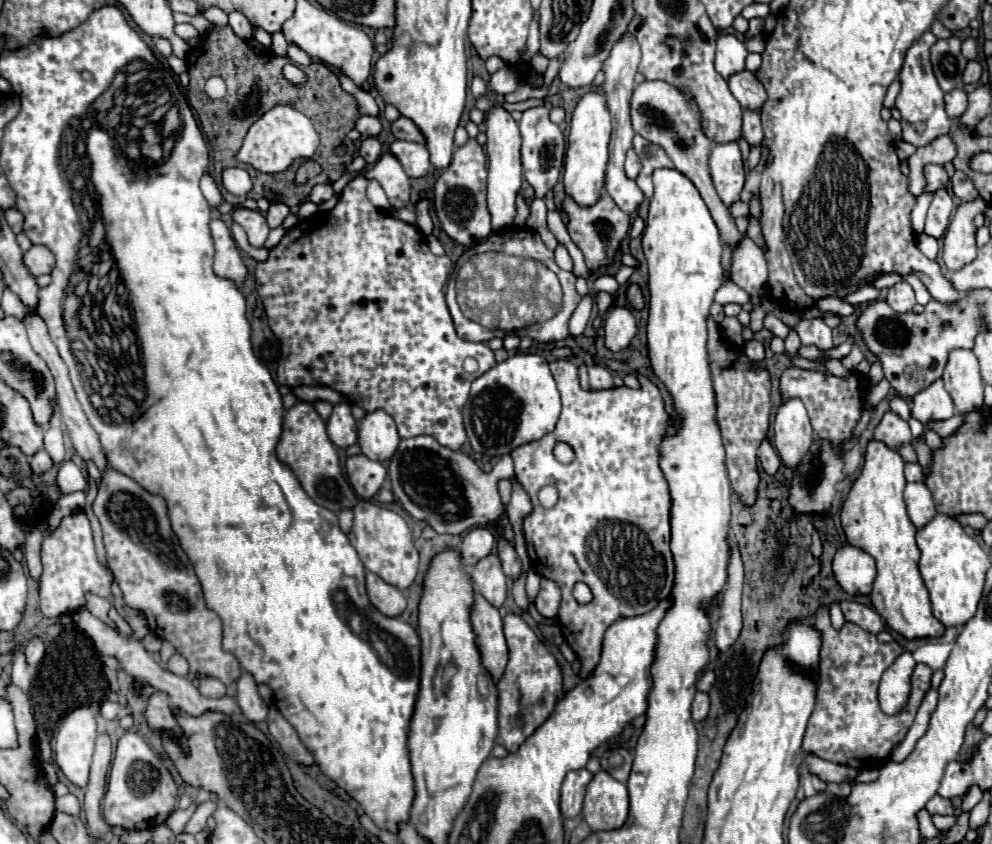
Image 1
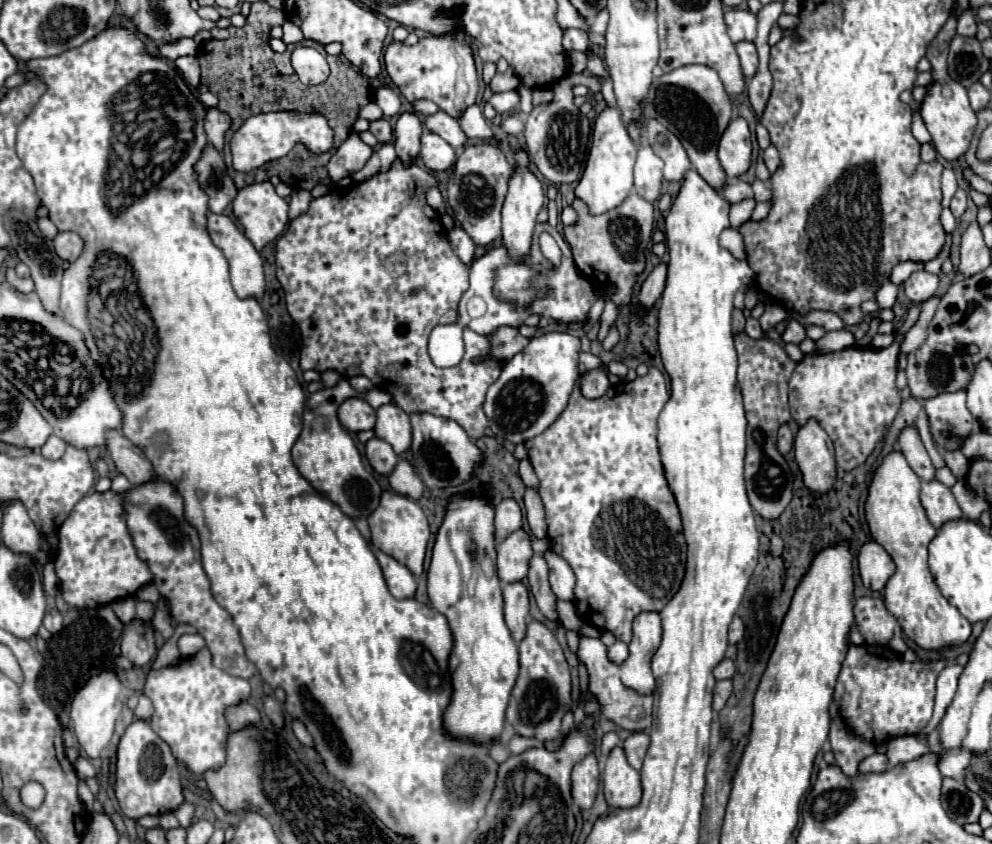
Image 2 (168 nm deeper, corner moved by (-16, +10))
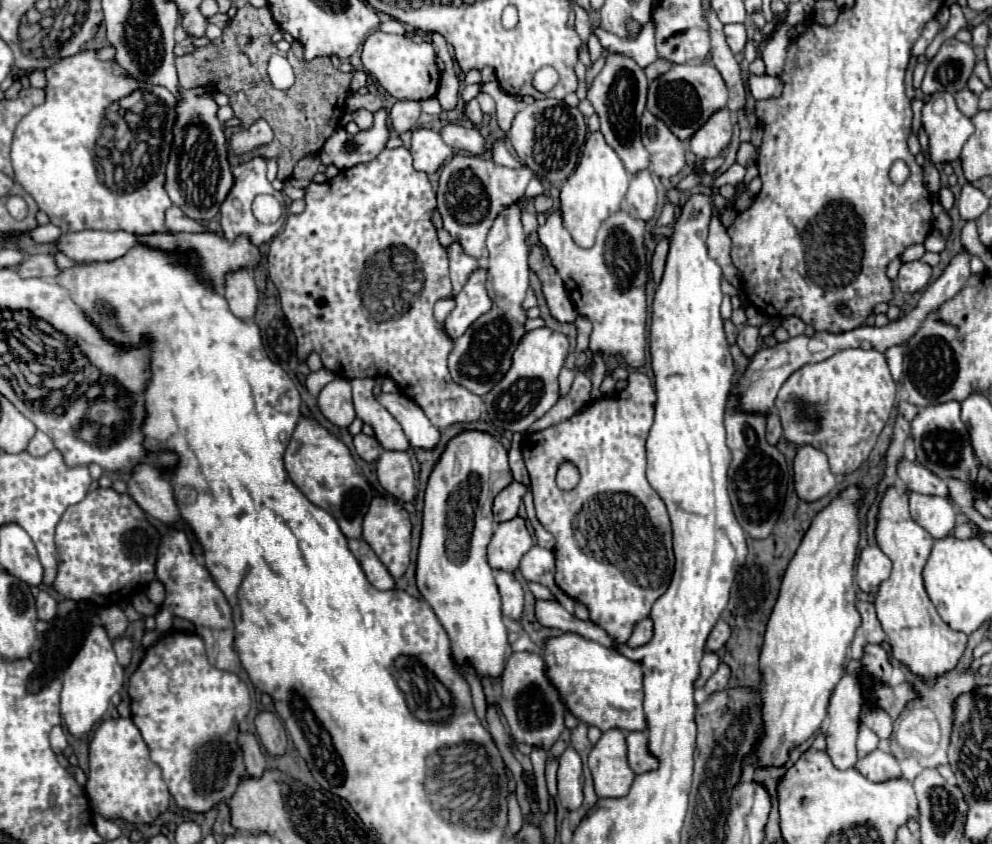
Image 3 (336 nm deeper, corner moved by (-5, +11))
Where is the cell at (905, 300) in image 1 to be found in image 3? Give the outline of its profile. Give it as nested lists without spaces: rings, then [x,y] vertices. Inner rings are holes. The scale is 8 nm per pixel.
[[[915,260],[915,262],[907,262],[901,266],[899,270],[899,278],[897,278],[897,288],[901,292],[919,292],[923,290],[931,280],[931,266]]]

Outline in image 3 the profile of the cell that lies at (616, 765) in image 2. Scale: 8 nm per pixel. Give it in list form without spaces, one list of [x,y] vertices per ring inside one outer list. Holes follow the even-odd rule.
[[[613,728],[603,732],[589,754],[589,770],[599,798],[627,796],[635,774],[627,766],[627,744],[621,730]]]

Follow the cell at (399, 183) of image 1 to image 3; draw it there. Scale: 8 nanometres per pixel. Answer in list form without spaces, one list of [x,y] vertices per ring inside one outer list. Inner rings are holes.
[[[403,100],[403,102],[397,102],[391,112],[389,112],[389,118],[391,118],[391,128],[397,132],[397,134],[405,134],[413,128],[413,124],[417,122],[421,114],[421,108],[419,108],[419,102],[413,102],[413,100]]]

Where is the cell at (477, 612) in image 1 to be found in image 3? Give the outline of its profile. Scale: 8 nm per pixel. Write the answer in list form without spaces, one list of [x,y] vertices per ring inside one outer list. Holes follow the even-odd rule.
[[[497,570],[495,572],[495,582],[501,594],[501,610],[503,610],[503,618],[507,620],[519,620],[521,612],[523,612],[523,588],[521,584],[515,580],[513,574]]]

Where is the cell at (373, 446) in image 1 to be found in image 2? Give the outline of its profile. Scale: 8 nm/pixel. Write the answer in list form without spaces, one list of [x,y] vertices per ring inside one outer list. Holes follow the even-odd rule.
[[[382,405],[376,409],[376,437],[384,439],[392,445],[396,455],[402,455],[410,449],[412,431],[410,431],[410,417],[398,405]]]

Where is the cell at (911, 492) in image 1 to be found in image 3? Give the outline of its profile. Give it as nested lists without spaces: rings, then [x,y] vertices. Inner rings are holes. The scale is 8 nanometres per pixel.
[[[911,492],[911,518],[933,538],[943,538],[955,528],[955,506],[941,496]]]

